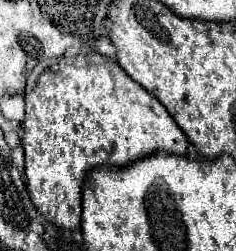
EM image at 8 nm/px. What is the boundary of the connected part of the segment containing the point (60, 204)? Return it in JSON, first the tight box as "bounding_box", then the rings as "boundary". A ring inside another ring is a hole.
{"bounding_box":[23,52,187,230],"boundary":[[[81,52],[77,56],[61,56],[53,66],[49,66],[35,82],[33,90],[25,94],[25,120],[23,120],[23,138],[25,150],[25,176],[27,190],[33,204],[57,226],[67,230],[79,230],[81,222],[81,186],[85,174],[97,164],[109,166],[127,166],[141,158],[143,154],[165,150],[171,154],[187,152],[187,136],[171,118],[167,108],[141,84],[121,70],[121,66],[95,52]]]}

